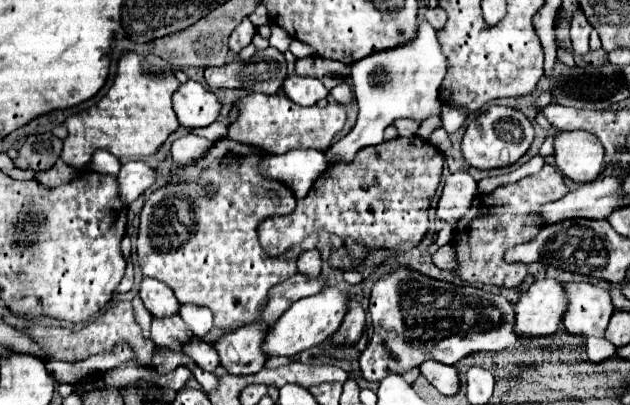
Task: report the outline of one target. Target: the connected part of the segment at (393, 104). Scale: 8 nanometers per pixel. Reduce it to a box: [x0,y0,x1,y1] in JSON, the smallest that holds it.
[326,19,446,165]

